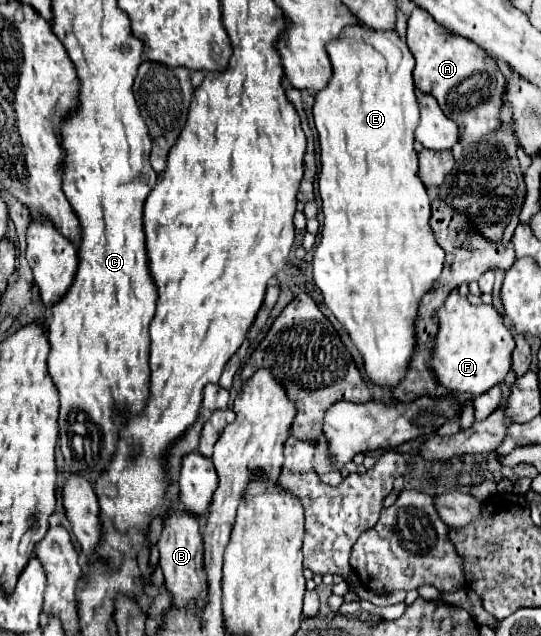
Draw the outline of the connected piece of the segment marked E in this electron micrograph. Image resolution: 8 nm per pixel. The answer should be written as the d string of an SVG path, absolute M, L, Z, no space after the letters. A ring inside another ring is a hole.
M364 25L346 27L336 41L328 43L326 51L330 55L334 73L332 73L332 79L326 85L326 89L322 89L316 95L316 103L312 109L314 125L318 129L318 141L320 141L320 165L322 167L320 167L320 175L318 175L318 191L322 197L322 213L324 213L322 241L320 241L314 261L312 261L314 281L324 295L324 303L334 313L334 317L342 323L342 327L348 331L352 343L360 351L360 355L364 359L366 377L374 385L394 391L394 387L398 387L398 383L402 383L402 379L406 377L408 365L416 353L414 351L414 347L416 347L414 319L418 315L418 305L420 305L422 297L432 289L434 281L442 275L442 263L444 263L444 251L442 251L442 247L438 247L438 243L432 235L432 227L430 227L430 199L428 199L428 193L426 193L422 181L418 179L418 153L414 149L414 127L418 125L420 111L418 111L418 101L414 95L414 81L412 81L414 57L410 53L410 49L406 47L406 43L396 35L396 31L370 31Z

